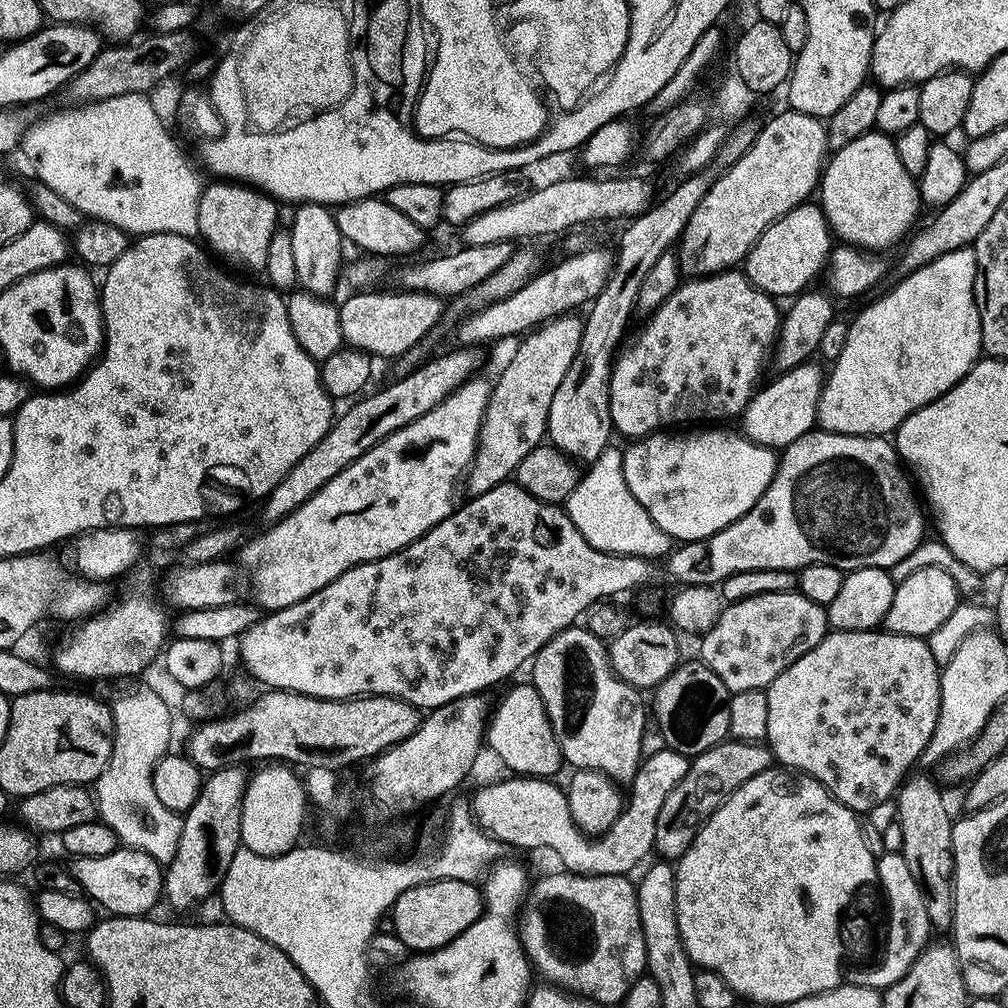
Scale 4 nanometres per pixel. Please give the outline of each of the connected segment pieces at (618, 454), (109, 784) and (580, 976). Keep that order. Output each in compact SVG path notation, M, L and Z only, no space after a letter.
M619 447L604 448L595 462L587 465L568 496L566 511L574 526L578 526L582 538L586 538L592 548L603 552L613 552L616 556L664 558L674 547L672 537L652 521L642 502L630 494L630 486L626 486L624 477L624 454Z
M145 686L120 697L113 702L111 710L110 762L94 784L99 819L114 830L121 845L140 849L166 866L176 856L183 817L159 801L153 784L153 770L169 751L174 712L158 694Z
M559 870L531 885L526 907L518 916L518 931L524 953L531 967L545 976L549 985L577 996L591 998L597 1005L619 1005L630 986L645 975L646 938L642 938L642 918L638 918L636 884L622 876L577 876L575 872Z

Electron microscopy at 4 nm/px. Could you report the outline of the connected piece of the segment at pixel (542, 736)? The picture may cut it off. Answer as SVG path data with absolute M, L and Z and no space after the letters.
M531 682L516 684L500 700L500 709L487 721L486 744L512 774L552 778L562 768L560 744L544 709L542 698Z

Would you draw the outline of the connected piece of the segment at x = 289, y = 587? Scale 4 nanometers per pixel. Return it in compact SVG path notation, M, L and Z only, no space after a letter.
M480 379L466 381L461 388L454 390L454 394L438 402L430 414L414 418L414 422L402 426L402 430L390 434L385 440L379 440L371 450L362 454L362 458L346 466L342 474L330 478L326 486L319 488L289 516L269 523L265 532L249 540L247 537L239 545L239 567L247 583L248 580L252 583L251 599L261 609L275 610L294 606L334 582L334 578L346 574L346 570L402 550L425 536L438 522L452 515L456 483L459 480L461 483L474 458L484 411L492 395L492 384Z

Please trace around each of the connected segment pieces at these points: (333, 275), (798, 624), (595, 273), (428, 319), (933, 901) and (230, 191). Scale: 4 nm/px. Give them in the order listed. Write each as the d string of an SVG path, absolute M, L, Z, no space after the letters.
M318 203L299 204L293 211L292 224L289 223L288 229L291 234L297 283L311 294L329 297L338 282L338 274L340 272L341 275L343 265L344 239L338 230L335 215L327 205Z
M799 590L760 592L722 608L712 628L699 637L699 659L722 678L729 693L767 690L782 670L814 650L829 631L825 605L810 602Z
M602 248L584 250L544 271L541 269L514 294L492 304L483 305L478 309L480 311L468 317L456 332L457 343L473 347L480 345L480 342L496 338L508 338L516 334L520 336L556 316L571 313L576 307L584 303L587 305L596 298L599 292L597 286L606 281L607 273L608 261L606 262L606 252Z
M356 290L339 305L341 316L341 338L350 348L357 348L368 353L373 358L379 356L396 356L402 358L413 351L416 343L435 326L444 312L445 301L438 296L431 296L429 292L409 292L395 290L396 292L372 292L376 290Z
M912 774L900 785L895 797L895 823L902 826L902 846L900 855L906 858L910 874L918 882L926 903L926 914L930 918L933 931L949 933L953 924L952 871L952 826L954 816L948 813L948 804L940 793L941 785L928 776Z
M216 180L201 191L198 206L198 234L208 242L207 247L215 254L228 260L232 265L246 270L265 269L268 246L271 236L276 229L274 220L278 216L277 201L267 193L255 189L249 185L228 180Z

